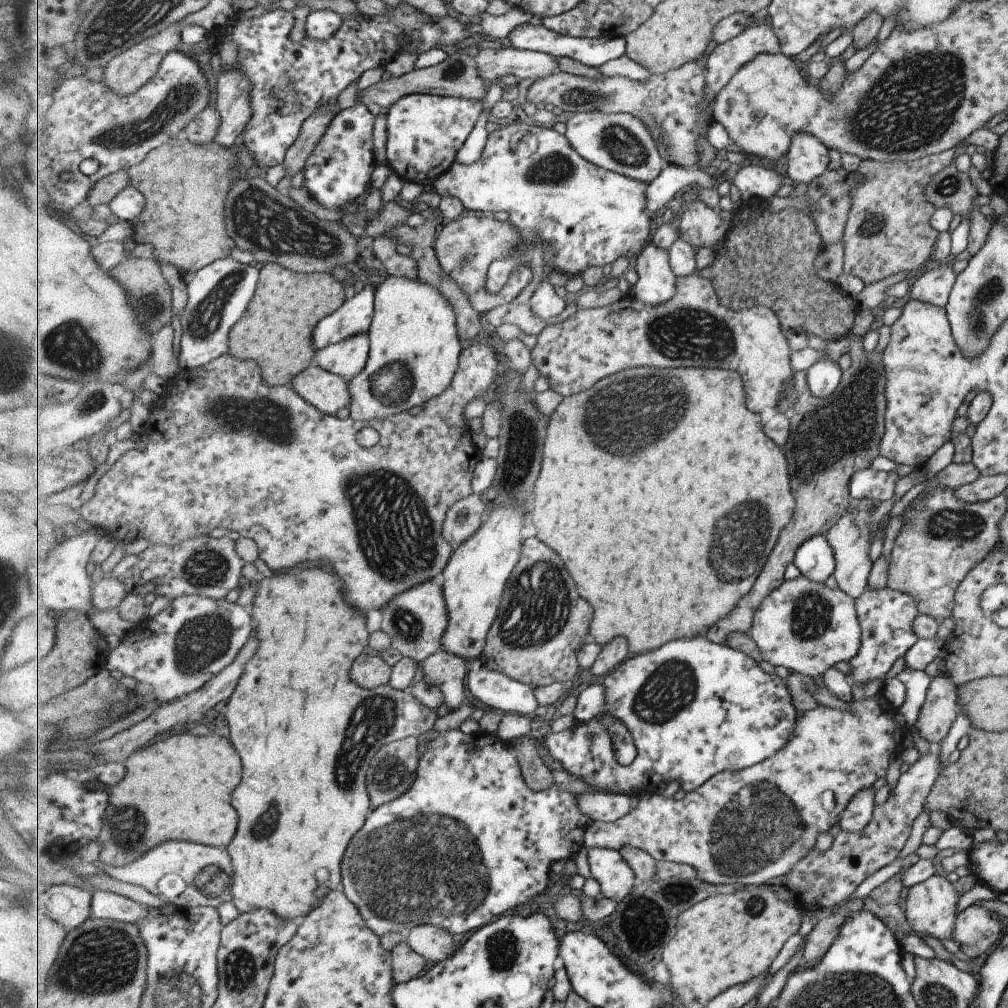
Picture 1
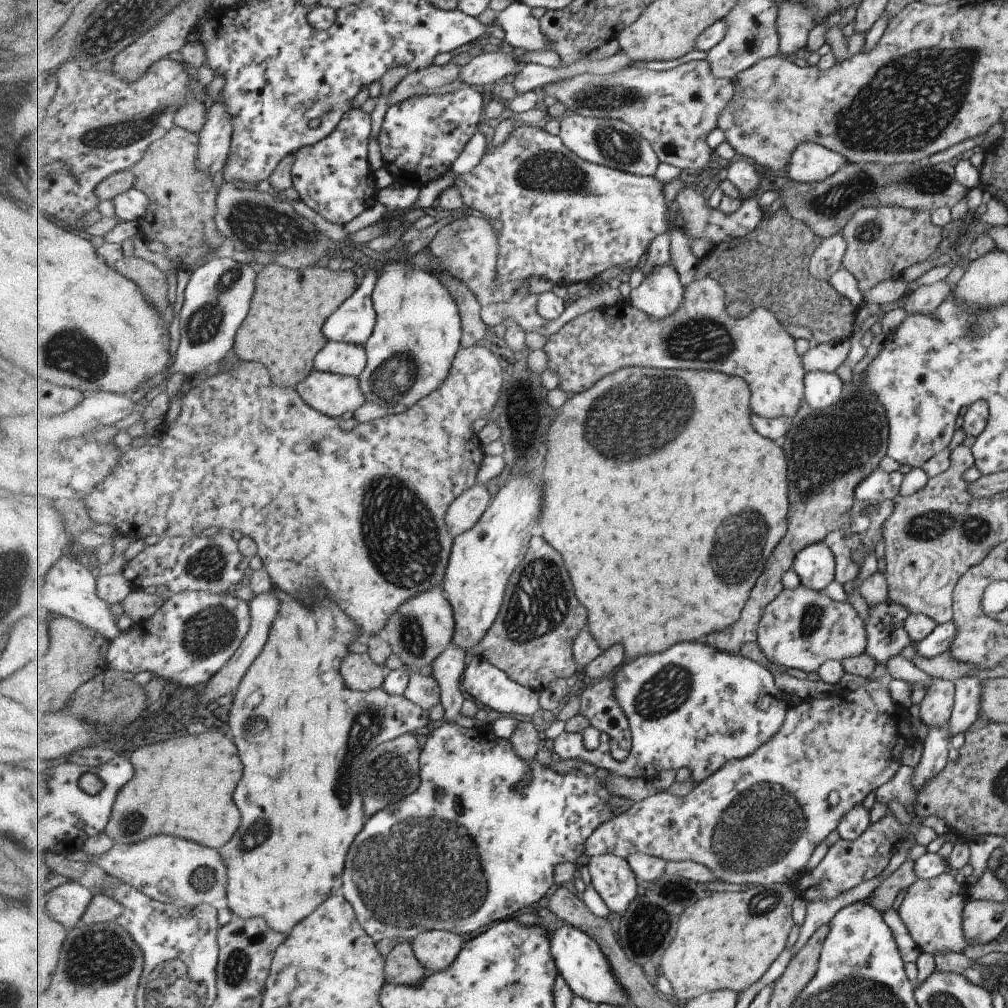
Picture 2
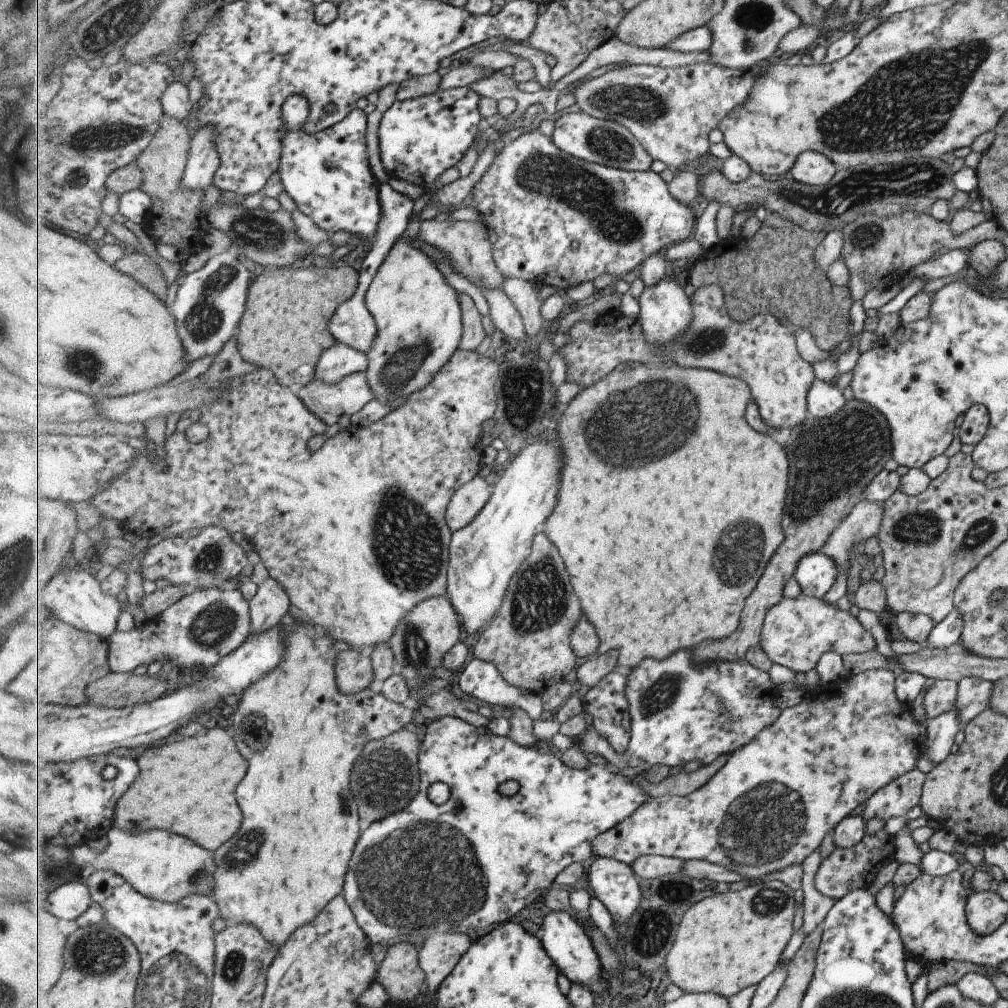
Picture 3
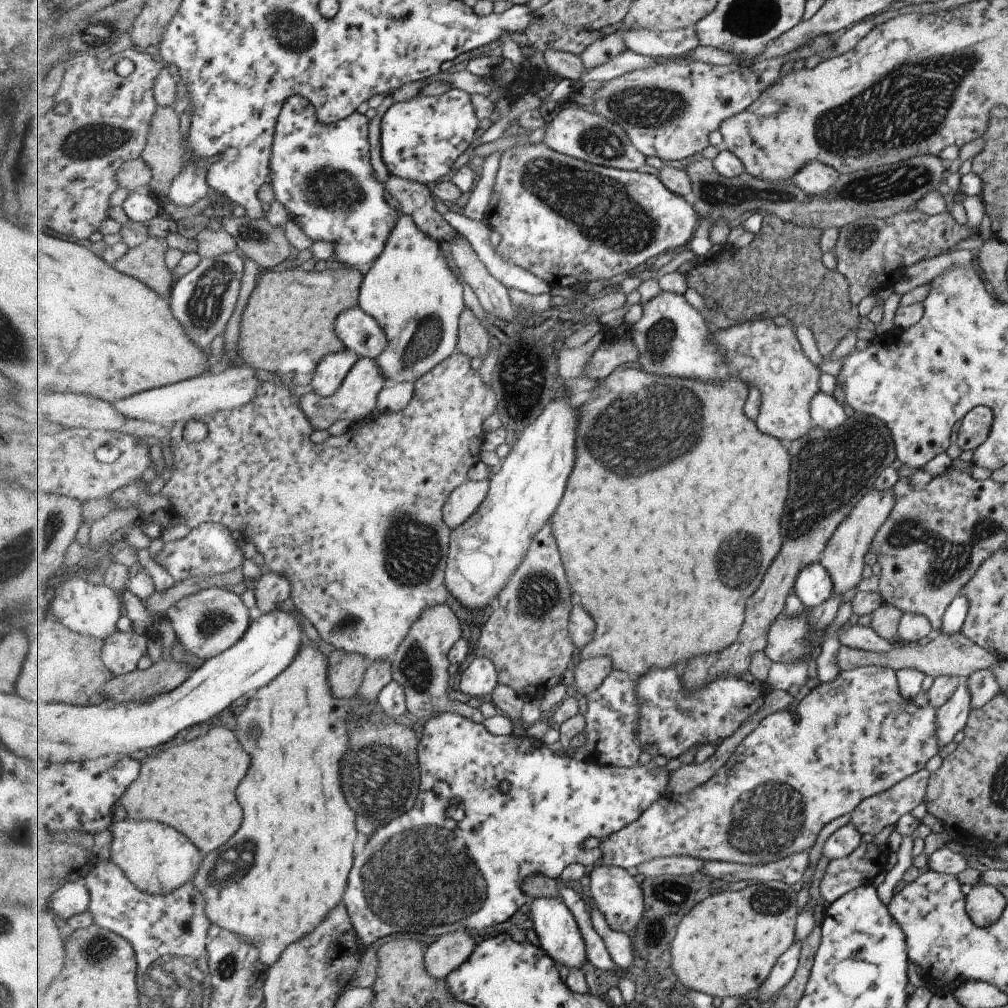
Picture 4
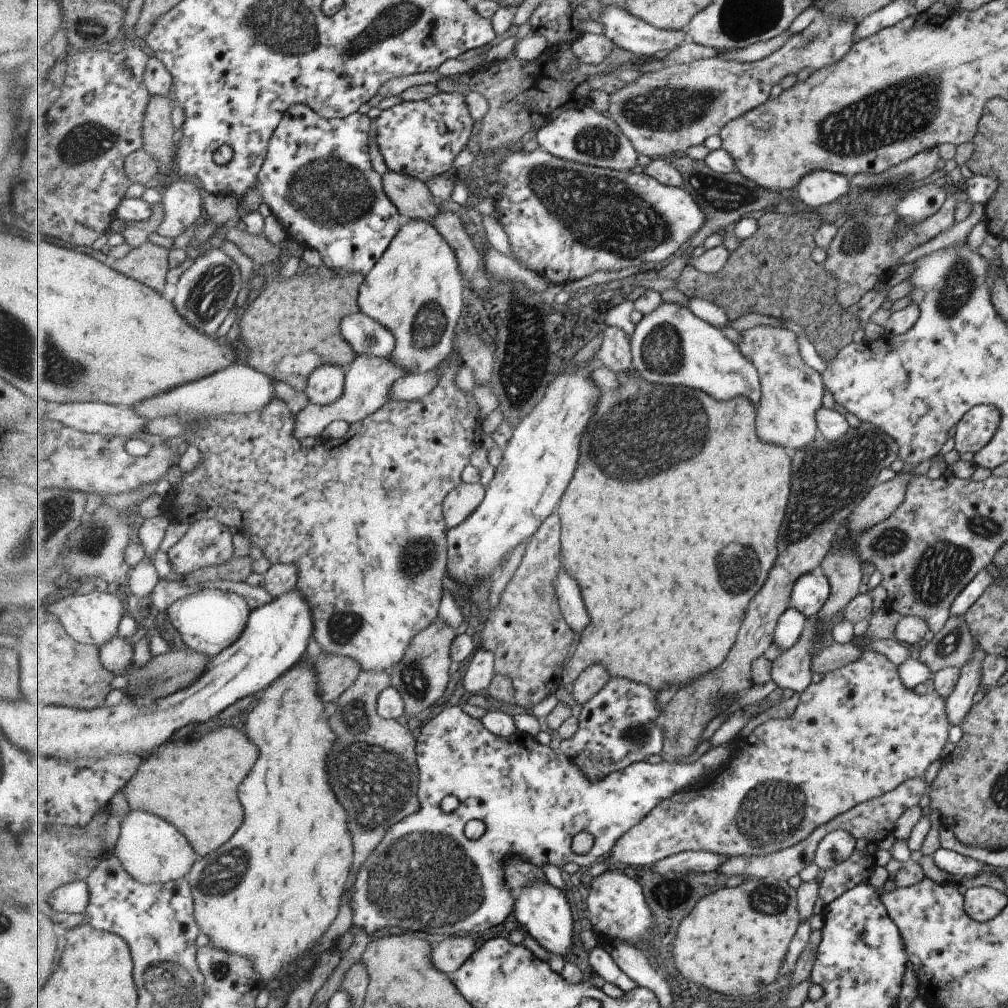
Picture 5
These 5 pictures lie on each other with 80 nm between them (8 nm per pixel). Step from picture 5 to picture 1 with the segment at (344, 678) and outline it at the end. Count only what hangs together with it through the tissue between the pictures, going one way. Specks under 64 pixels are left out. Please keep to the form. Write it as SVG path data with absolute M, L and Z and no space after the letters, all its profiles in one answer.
M361 653L351 670L351 676L355 678L355 682L359 683L359 686L372 689L389 684L392 672L393 667L389 666L383 658Z

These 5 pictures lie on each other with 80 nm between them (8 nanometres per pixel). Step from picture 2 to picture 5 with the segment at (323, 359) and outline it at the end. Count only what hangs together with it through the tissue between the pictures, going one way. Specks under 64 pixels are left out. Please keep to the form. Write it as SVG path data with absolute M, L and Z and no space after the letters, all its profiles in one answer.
M335 363L321 365L310 376L305 393L309 402L328 405L343 394L347 370Z

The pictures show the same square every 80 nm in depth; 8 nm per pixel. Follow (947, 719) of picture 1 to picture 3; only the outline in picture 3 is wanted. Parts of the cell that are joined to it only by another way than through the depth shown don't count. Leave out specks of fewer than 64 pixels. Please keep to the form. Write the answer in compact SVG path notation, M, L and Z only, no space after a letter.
M934 679L923 696L923 708L927 720L951 710L954 706L956 682L947 679Z

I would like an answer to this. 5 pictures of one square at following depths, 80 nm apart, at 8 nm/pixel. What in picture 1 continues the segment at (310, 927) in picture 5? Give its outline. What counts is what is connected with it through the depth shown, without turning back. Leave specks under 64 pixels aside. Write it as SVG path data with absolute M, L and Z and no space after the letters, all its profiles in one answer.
M311 568L311 570L303 570L303 572L291 571L291 574L273 576L273 578L261 578L261 575L258 577L253 580L253 582L260 581L256 584L256 595L249 608L255 622L254 634L261 636L261 648L257 650L255 658L251 658L251 662L247 664L247 668L245 668L247 672L243 672L243 678L239 680L235 692L228 698L227 703L227 722L229 722L229 730L231 730L231 742L235 742L235 748L243 754L243 764L247 770L243 786L239 786L239 790L235 792L235 808L239 810L239 818L241 818L239 834L235 836L235 842L228 846L228 851L235 862L236 872L236 881L232 886L233 902L241 912L266 908L286 919L302 919L321 905L331 891L341 887L343 857L347 848L350 848L353 836L366 825L365 822L367 822L367 816L371 810L371 798L369 798L369 790L367 790L369 764L373 762L377 752L387 745L429 732L437 722L438 709L432 709L423 704L411 690L399 690L391 684L366 689L351 680L351 666L353 666L355 658L358 658L370 644L370 633L367 616L361 610L355 610L345 600L343 580L337 570Z

